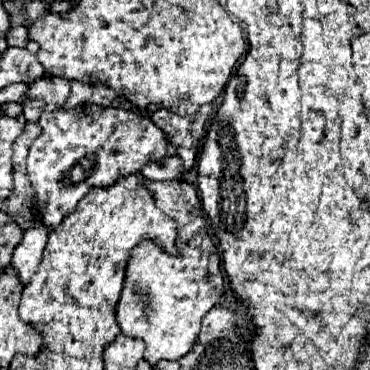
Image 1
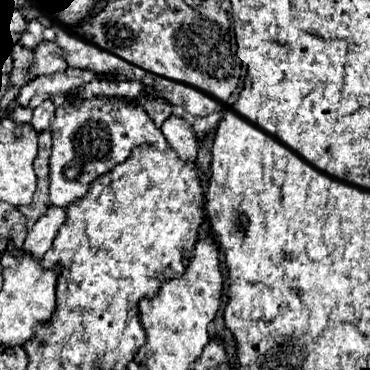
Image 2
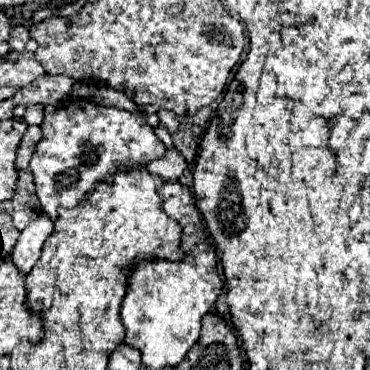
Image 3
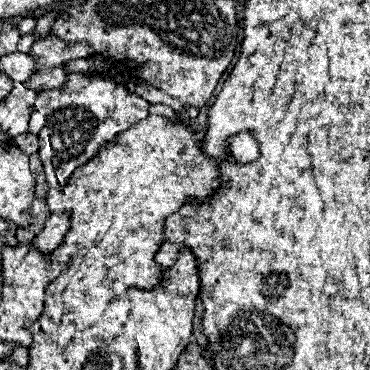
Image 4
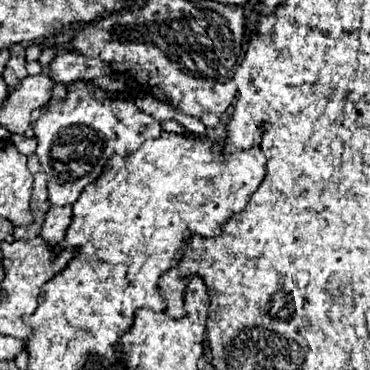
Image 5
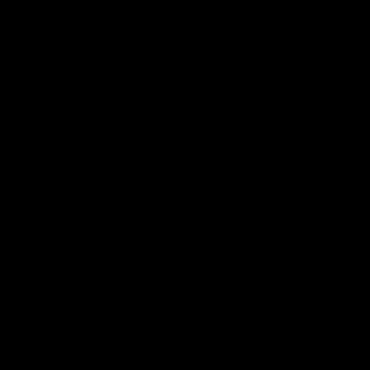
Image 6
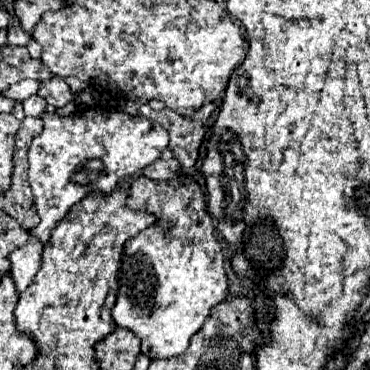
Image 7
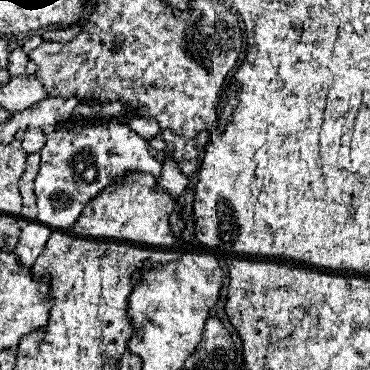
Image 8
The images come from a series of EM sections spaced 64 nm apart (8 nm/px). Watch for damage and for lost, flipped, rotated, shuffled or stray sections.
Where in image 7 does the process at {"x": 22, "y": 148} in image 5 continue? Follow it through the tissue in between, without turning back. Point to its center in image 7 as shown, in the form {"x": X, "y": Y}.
{"x": 35, "y": 106}

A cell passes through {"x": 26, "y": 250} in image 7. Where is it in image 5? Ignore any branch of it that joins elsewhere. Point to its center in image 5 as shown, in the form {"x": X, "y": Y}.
{"x": 55, "y": 231}

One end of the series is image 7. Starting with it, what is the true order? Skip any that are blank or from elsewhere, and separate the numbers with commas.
7, 1, 3, 8, 2, 4, 5

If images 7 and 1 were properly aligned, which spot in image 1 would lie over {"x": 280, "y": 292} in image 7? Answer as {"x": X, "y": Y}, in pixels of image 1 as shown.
{"x": 280, "y": 292}

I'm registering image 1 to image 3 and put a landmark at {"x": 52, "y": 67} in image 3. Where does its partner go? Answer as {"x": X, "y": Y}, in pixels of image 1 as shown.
{"x": 52, "y": 67}

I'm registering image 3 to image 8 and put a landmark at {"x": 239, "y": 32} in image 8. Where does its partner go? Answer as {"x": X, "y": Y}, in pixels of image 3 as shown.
{"x": 242, "y": 33}

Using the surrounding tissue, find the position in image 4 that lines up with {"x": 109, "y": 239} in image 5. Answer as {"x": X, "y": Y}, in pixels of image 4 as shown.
{"x": 98, "y": 219}

